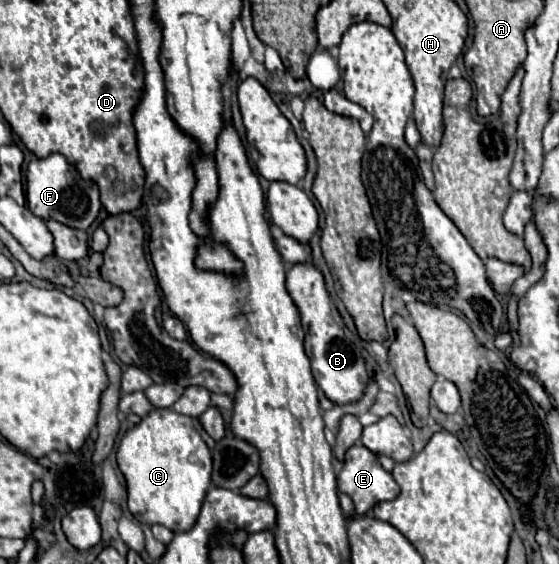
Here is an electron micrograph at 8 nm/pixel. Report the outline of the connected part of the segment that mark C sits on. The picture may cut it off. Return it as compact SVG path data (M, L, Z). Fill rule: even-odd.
M152 409L122 437L118 467L126 479L128 509L140 523L158 523L174 533L194 527L206 491L212 485L212 455L190 417L172 409Z

